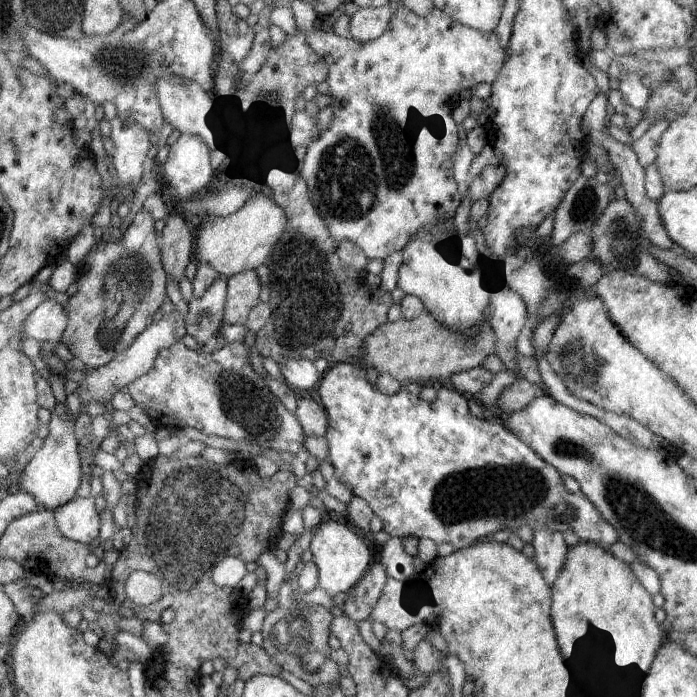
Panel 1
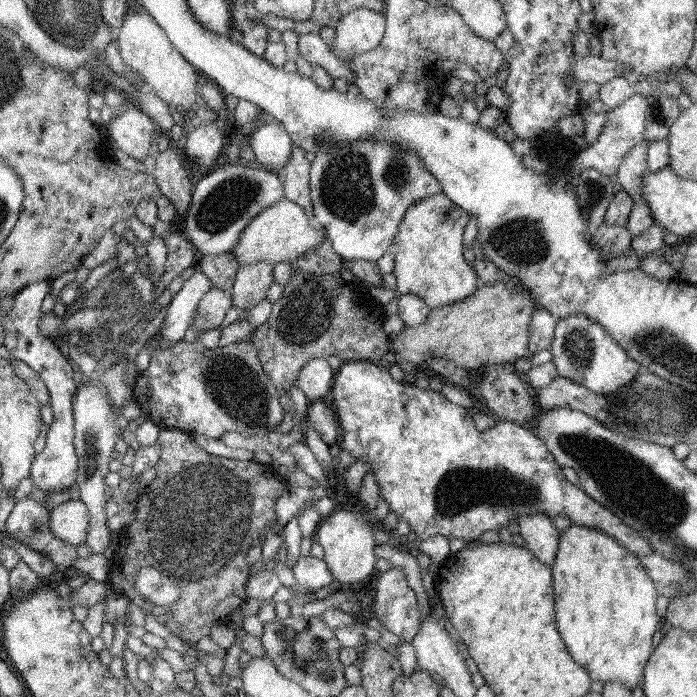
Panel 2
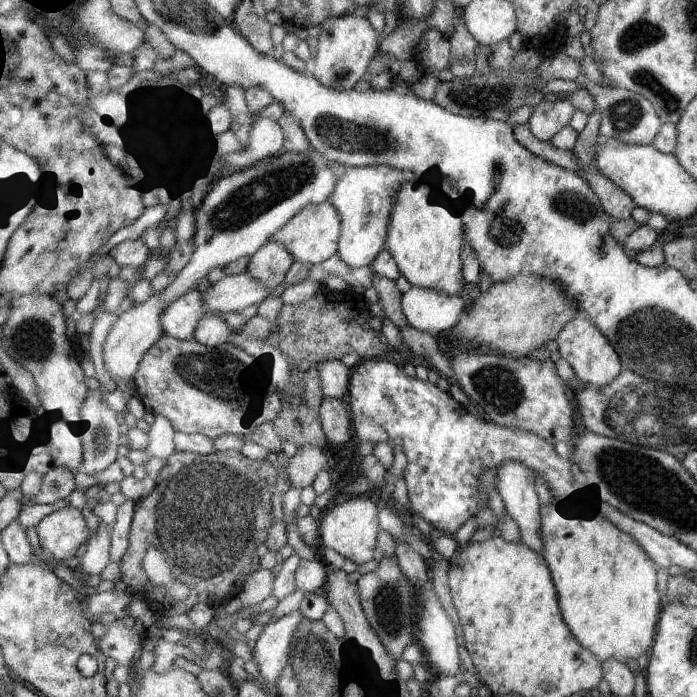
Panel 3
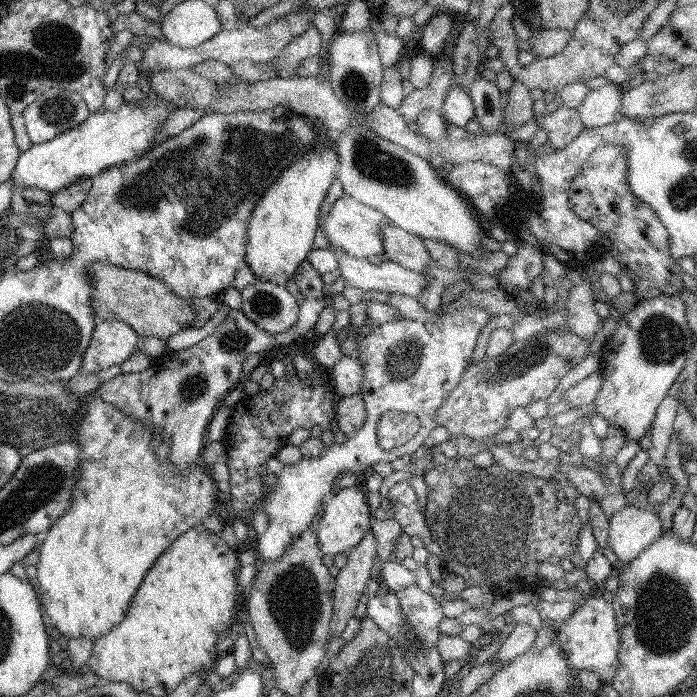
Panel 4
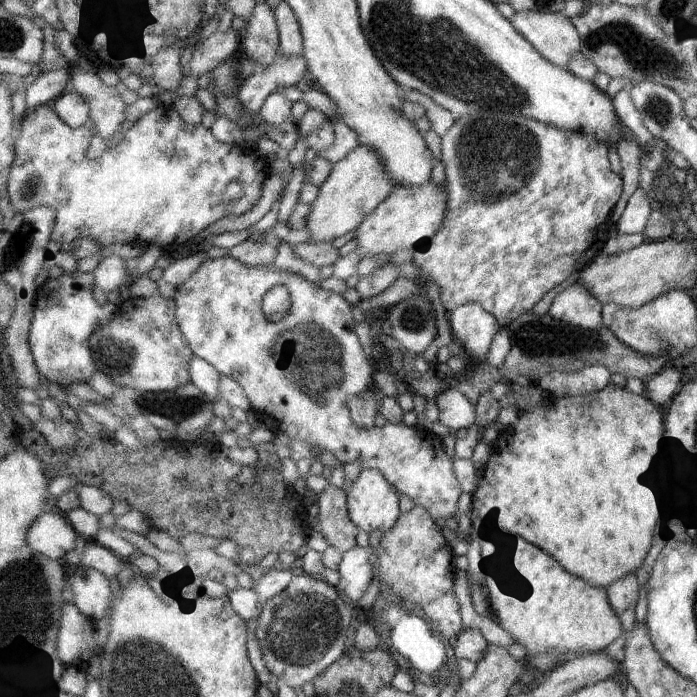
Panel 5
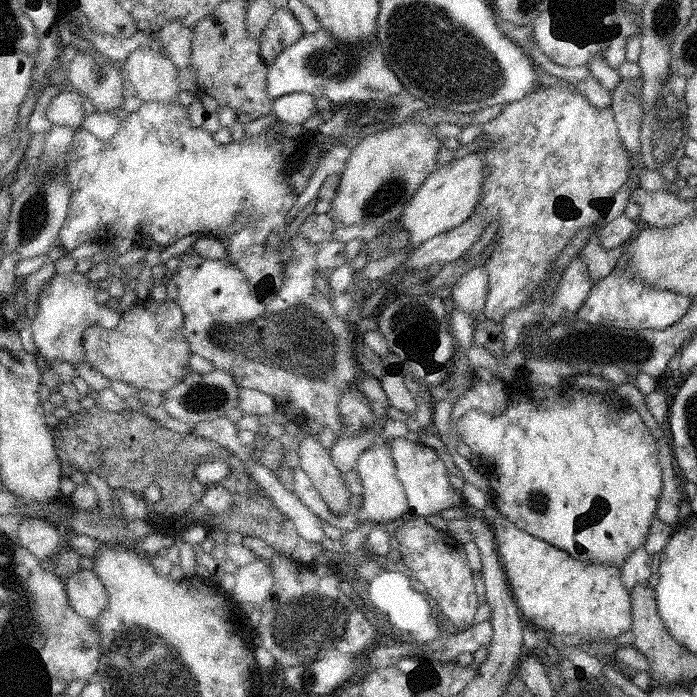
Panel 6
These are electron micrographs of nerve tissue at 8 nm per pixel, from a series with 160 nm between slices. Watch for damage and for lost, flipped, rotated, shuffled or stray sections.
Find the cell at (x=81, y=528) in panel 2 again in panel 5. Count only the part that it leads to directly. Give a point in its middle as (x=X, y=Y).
(x=51, y=536)

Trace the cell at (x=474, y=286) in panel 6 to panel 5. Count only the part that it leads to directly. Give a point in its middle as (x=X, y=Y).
(x=472, y=324)

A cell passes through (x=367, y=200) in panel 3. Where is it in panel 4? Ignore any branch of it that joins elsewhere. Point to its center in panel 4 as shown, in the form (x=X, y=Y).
(x=389, y=278)

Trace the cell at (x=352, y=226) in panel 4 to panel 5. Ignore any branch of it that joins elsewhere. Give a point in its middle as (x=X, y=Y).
(x=408, y=220)

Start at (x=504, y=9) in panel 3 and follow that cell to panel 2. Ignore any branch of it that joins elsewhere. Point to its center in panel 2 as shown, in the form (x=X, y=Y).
(x=484, y=14)

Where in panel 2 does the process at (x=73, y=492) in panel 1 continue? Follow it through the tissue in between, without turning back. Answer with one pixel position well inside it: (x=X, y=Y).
(x=57, y=469)

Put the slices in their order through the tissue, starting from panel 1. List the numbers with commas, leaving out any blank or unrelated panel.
1, 2, 3, 4, 5, 6

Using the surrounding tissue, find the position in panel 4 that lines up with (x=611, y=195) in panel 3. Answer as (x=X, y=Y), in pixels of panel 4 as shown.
(x=85, y=195)

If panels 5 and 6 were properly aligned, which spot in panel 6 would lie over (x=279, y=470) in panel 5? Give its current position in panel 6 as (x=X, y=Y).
(x=277, y=463)

